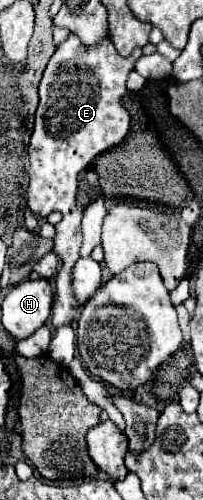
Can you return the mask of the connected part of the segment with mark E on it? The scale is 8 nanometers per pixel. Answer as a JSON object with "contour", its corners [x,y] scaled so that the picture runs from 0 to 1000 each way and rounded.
{"contour":[[[340,72],[251,112],[222,144],[212,144],[212,160],[192,168],[192,216],[172,228],[172,256],[153,268],[153,284],[143,284],[143,372],[133,372],[133,408],[163,420],[163,428],[182,432],[241,432],[251,424],[300,424],[310,440],[271,448],[271,496],[261,504],[300,516],[310,532],[271,556],[271,612],[261,612],[261,628],[251,628],[251,644],[261,652],[300,652],[330,648],[350,640],[350,616],[369,608],[360,584],[350,584],[350,536],[389,516],[389,492],[399,492],[399,436],[409,436],[409,420],[379,416],[369,408],[369,392],[379,392],[379,368],[389,368],[389,344],[419,340],[458,316],[478,316],[488,308],[586,292],[586,284],[606,284],[606,276],[635,264],[635,228],[606,216],[606,192],[626,184],[616,164],[635,144],[665,136],[665,124],[695,116],[695,96],[665,96],[645,104],[635,116],[606,116],[557,84],[498,84],[478,96],[419,96],[379,72]]]}

